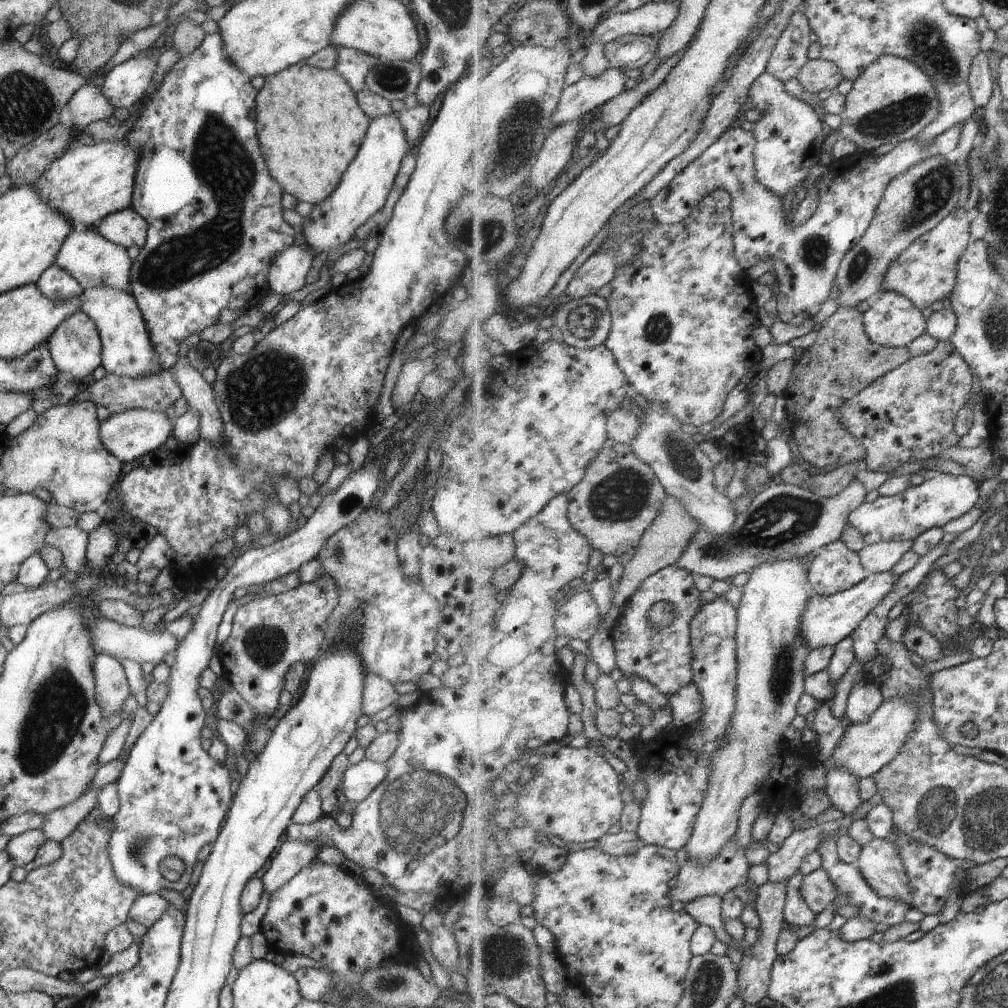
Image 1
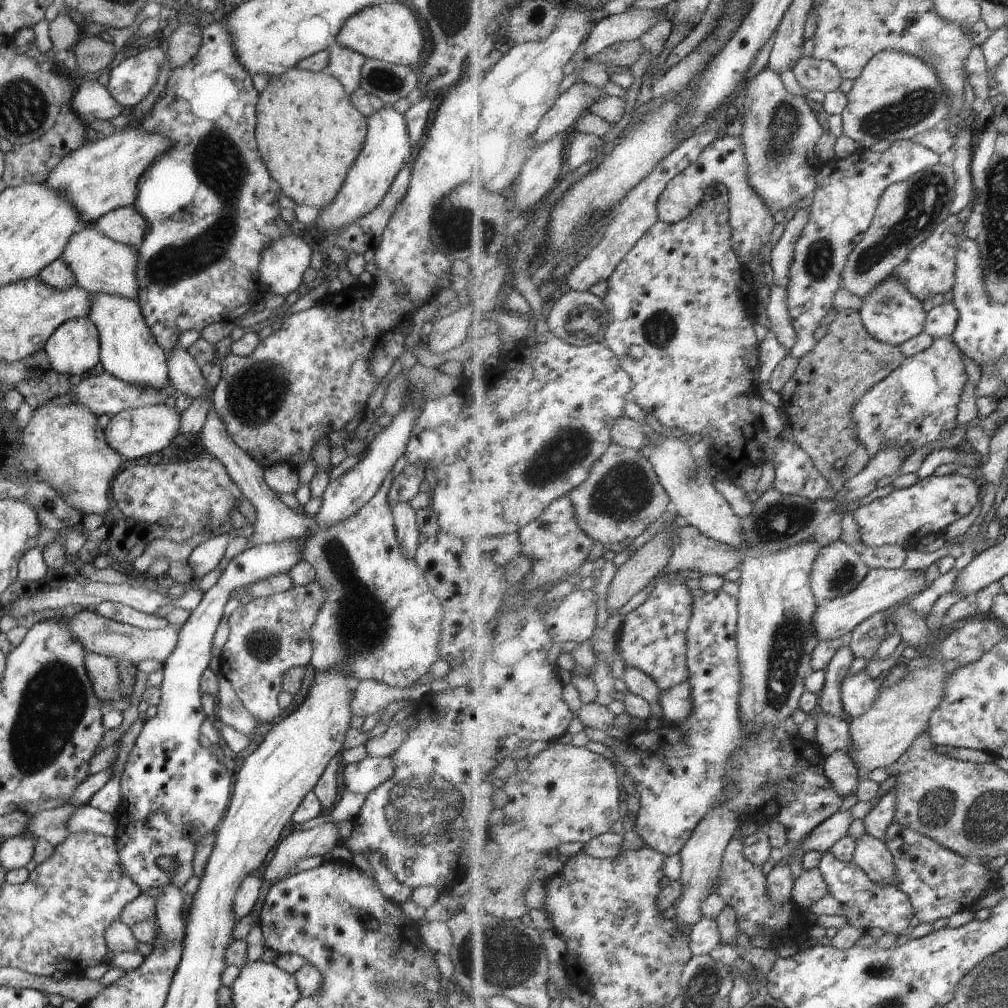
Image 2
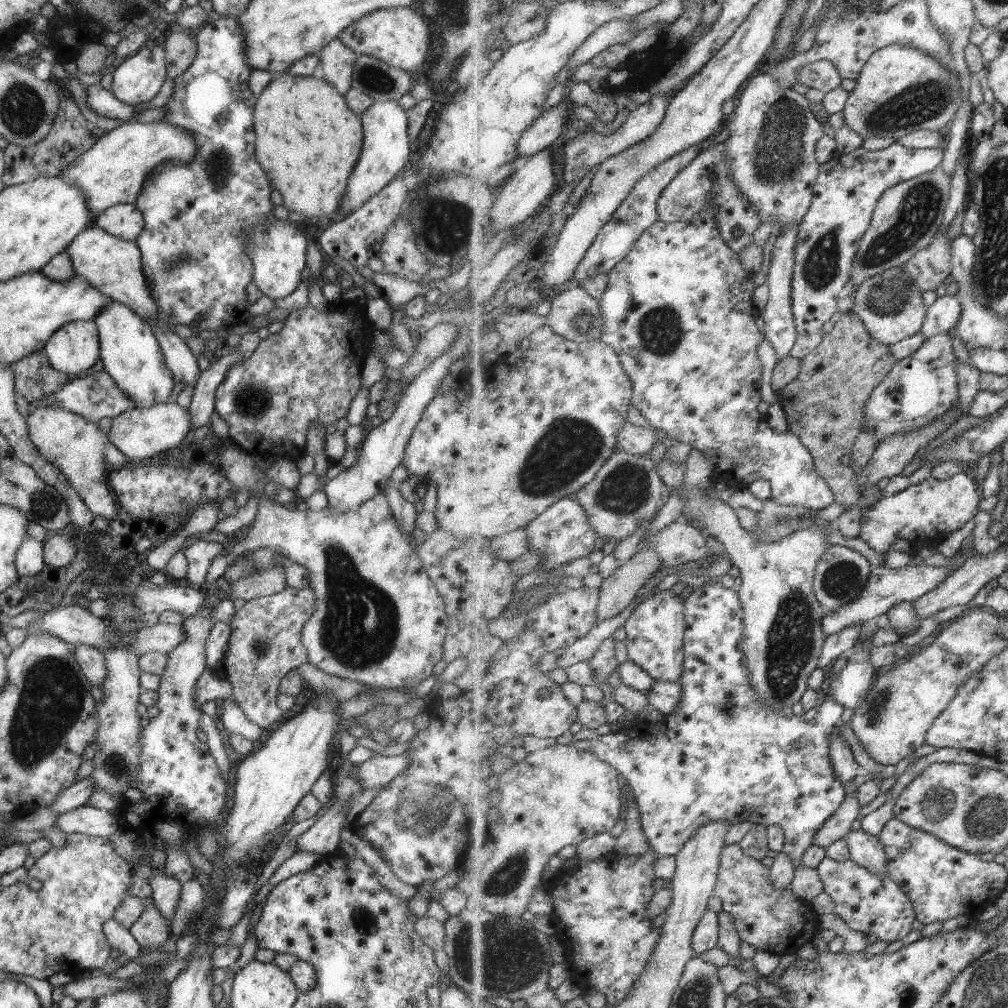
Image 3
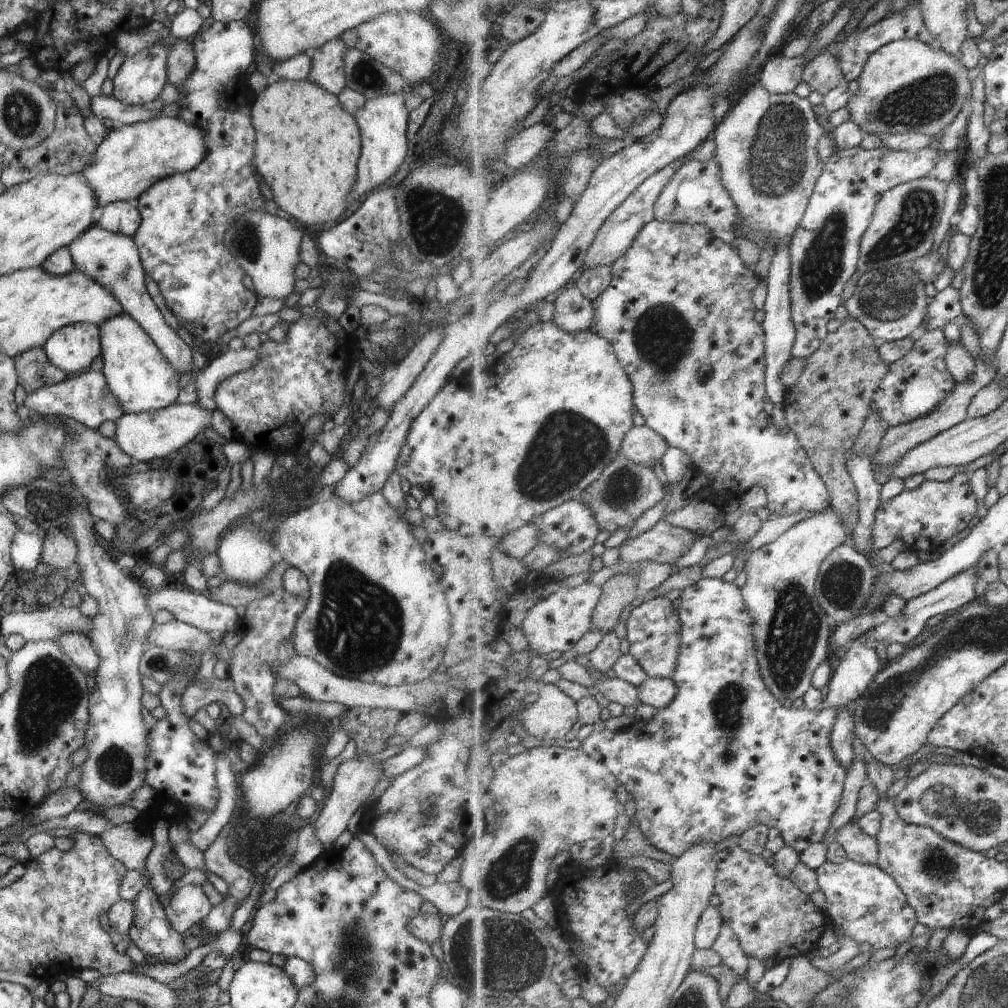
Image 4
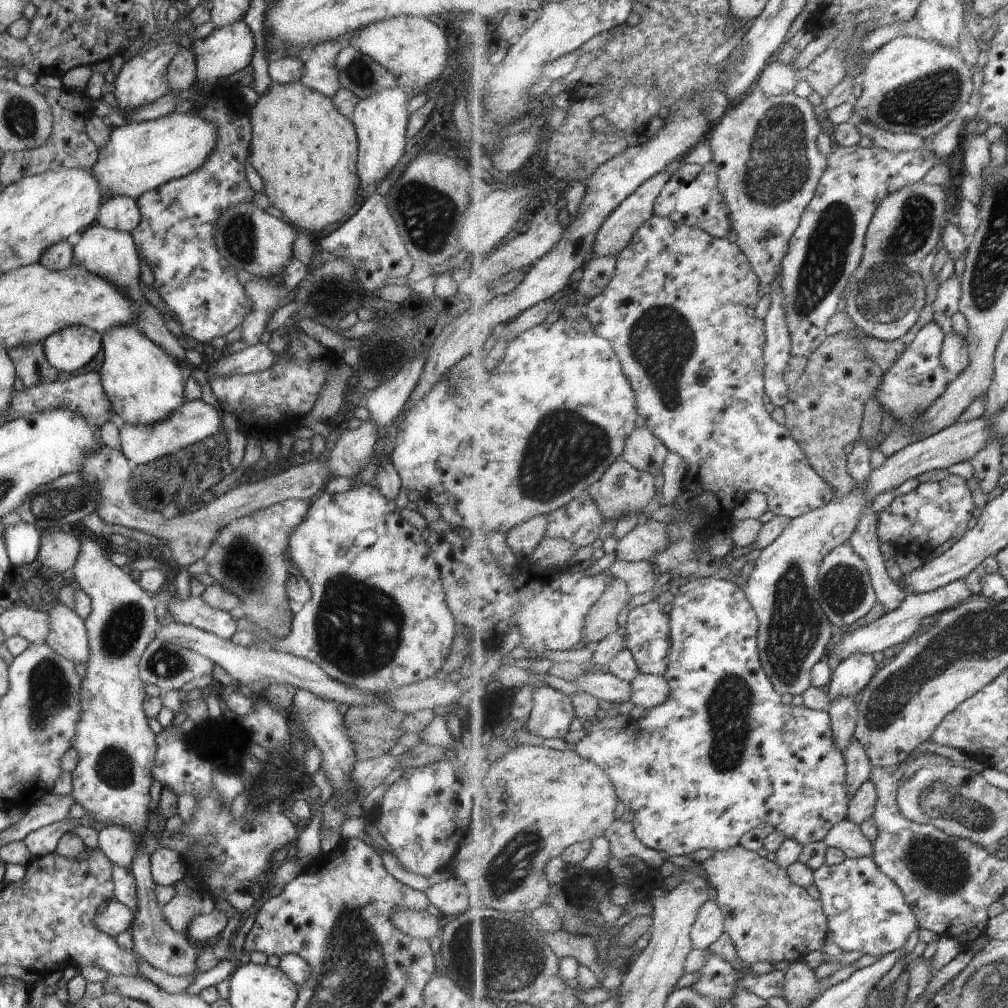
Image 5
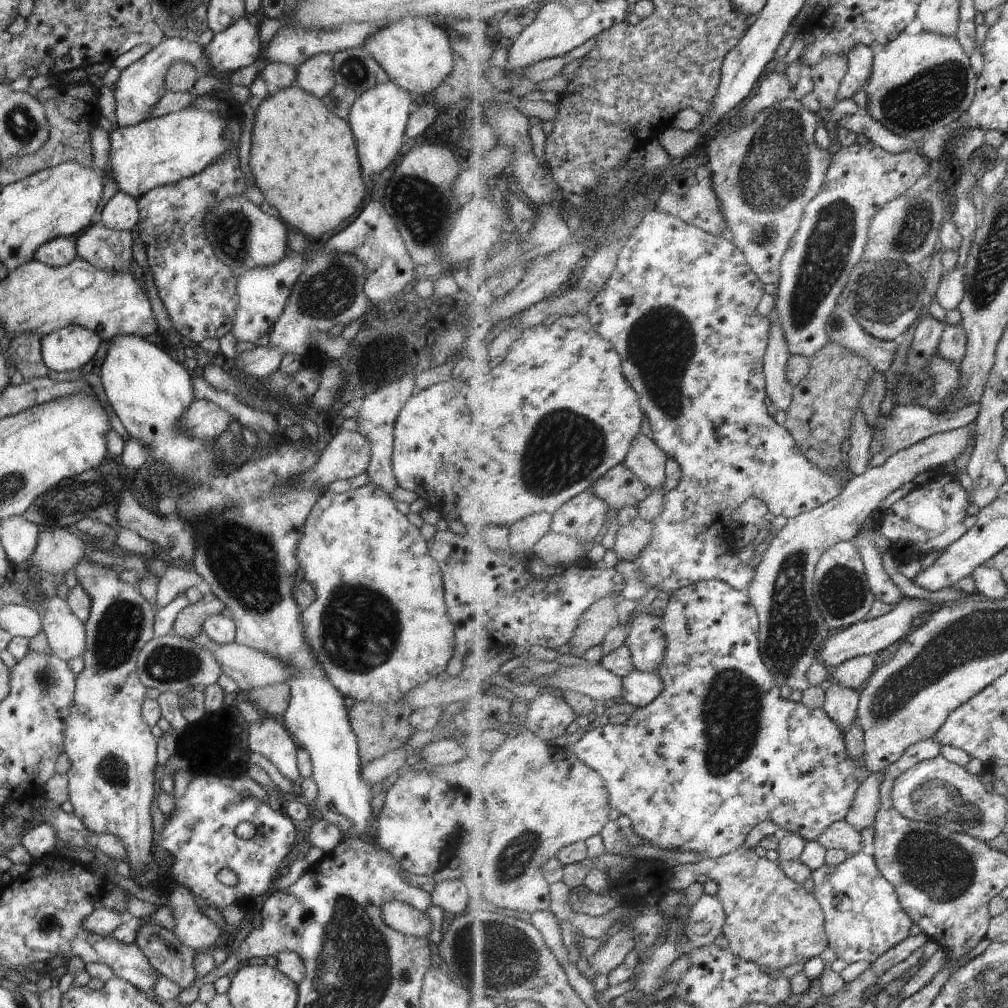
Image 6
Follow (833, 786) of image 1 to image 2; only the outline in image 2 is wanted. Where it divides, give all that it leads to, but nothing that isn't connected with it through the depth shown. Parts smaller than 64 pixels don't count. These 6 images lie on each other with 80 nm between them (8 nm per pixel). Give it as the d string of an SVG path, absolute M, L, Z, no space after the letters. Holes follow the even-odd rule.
M837 751L826 758L825 770L827 778L834 784L838 793L845 798L847 794L857 792L859 768L845 751Z

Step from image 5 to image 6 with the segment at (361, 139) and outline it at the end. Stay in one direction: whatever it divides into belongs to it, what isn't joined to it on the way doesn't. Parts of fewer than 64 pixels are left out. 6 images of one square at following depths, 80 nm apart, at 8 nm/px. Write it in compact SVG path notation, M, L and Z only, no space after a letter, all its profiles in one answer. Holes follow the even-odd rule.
M388 79L363 92L360 96L356 96L351 104L346 120L355 141L363 179L369 180L371 175L379 175L381 170L393 160L393 156L399 152L401 138L403 138L406 122L410 116L409 106L413 102L408 93L407 90L396 86L395 82Z

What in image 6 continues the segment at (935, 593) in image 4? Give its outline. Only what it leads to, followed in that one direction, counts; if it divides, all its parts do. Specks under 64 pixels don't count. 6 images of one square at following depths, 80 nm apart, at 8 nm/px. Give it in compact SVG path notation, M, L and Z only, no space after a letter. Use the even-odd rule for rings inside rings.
M905 597L891 612L885 613L876 619L859 621L842 631L832 633L824 642L819 655L819 661L827 668L838 667L844 662L863 655L883 653L891 644L900 644L915 628L914 622L919 616L929 615L939 606L938 603L929 603L928 599Z

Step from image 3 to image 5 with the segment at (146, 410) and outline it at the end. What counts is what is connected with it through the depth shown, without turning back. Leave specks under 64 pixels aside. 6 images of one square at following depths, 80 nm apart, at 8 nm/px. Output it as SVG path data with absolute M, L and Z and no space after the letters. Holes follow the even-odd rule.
M199 398L181 403L174 408L173 412L157 422L122 423L118 429L120 451L133 465L145 464L163 454L179 452L180 449L184 449L195 441L217 433L219 421L221 421L217 411L219 412L219 408L213 408Z

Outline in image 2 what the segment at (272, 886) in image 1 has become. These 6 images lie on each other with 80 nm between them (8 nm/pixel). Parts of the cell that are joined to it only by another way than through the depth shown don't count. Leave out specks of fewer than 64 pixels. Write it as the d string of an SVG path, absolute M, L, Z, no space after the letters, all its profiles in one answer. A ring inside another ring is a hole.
M319 824L308 830L289 833L275 848L275 853L264 871L261 880L281 880L295 866L295 863L307 856L322 856L339 842L337 824Z

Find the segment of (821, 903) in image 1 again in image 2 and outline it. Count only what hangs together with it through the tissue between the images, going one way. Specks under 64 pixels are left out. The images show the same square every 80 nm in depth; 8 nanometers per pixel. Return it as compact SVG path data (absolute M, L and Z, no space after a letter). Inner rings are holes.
M816 868L804 873L794 882L792 890L792 901L801 907L808 908L821 898L830 894L827 881L820 868Z

